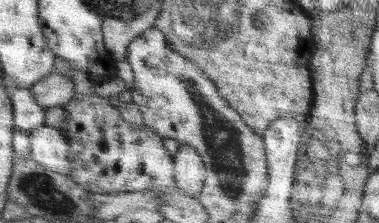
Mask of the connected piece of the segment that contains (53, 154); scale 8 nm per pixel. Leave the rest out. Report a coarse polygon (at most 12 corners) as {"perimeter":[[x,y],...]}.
{"perimeter":[[44,124],[29,139],[32,159],[70,178],[73,168],[62,131]]}

